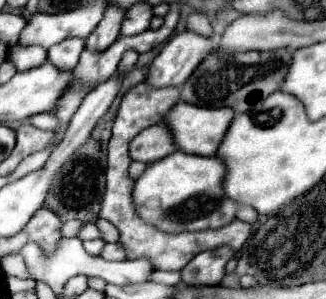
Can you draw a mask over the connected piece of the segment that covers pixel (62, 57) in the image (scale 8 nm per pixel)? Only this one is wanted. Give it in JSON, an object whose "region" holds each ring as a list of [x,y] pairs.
{"region":[[[67,38],[49,48],[49,60],[61,70],[73,70],[77,66],[79,54],[85,48],[85,40],[81,38]]]}

